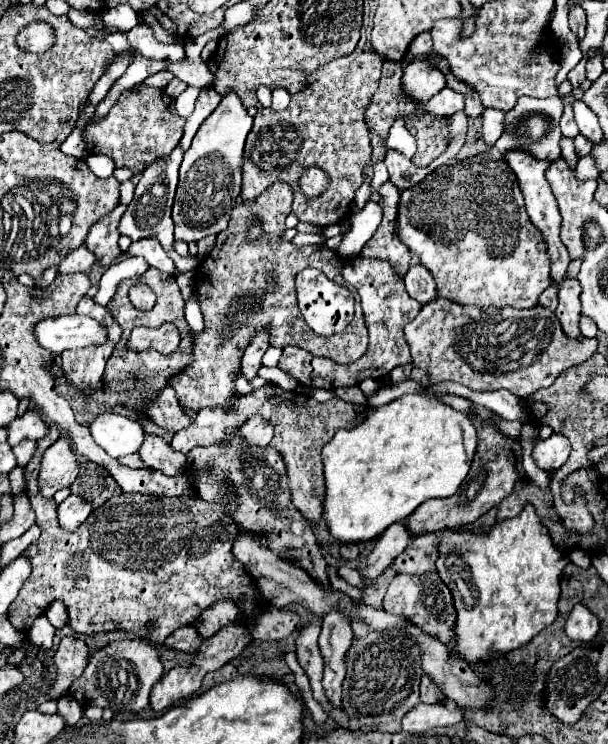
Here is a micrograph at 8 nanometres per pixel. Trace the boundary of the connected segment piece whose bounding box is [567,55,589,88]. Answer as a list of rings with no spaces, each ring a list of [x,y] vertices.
[[[584,55],[581,61],[573,68],[567,75],[569,82],[573,88],[578,88],[581,83],[586,79],[586,63],[589,55]]]

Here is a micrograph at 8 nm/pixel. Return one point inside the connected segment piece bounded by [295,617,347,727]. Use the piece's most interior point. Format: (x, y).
(308, 655)

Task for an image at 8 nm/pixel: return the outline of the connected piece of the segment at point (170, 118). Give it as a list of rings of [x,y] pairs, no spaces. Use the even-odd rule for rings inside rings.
[[[139,83],[133,89],[123,91],[111,111],[85,129],[85,145],[89,153],[109,155],[117,167],[129,167],[135,175],[139,175],[145,167],[149,167],[149,163],[173,151],[183,135],[183,125],[185,121],[175,111],[175,99],[171,99],[163,89]]]

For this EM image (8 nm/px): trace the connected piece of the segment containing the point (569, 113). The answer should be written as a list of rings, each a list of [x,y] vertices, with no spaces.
[[[565,103],[563,115],[561,115],[561,135],[569,137],[569,139],[575,139],[579,135],[577,123],[573,119],[573,105],[571,103]]]

